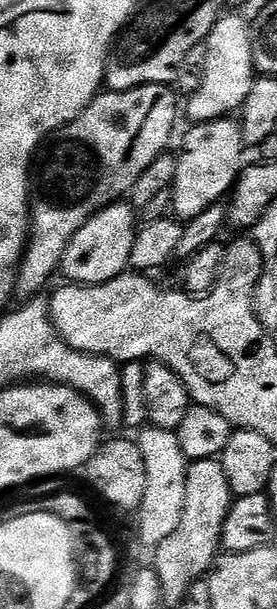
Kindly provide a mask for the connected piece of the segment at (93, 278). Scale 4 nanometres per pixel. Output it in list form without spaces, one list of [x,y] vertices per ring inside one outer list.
[[[129,202],[111,203],[103,211],[97,211],[88,222],[68,241],[68,249],[62,258],[61,274],[66,274],[74,285],[107,283],[130,267],[132,241],[136,234],[135,208]]]

